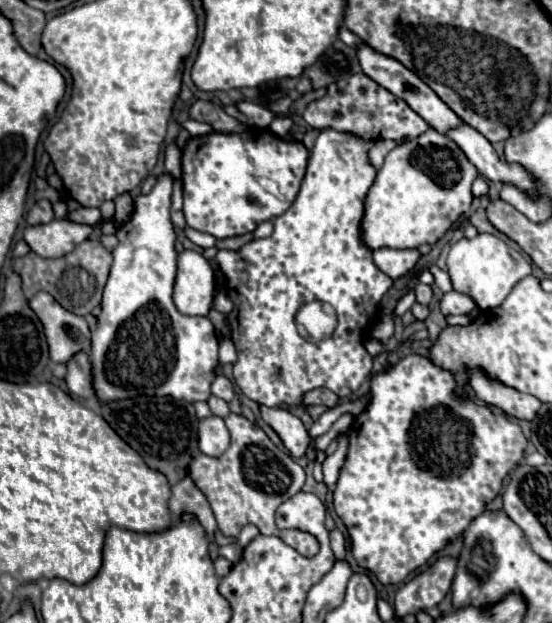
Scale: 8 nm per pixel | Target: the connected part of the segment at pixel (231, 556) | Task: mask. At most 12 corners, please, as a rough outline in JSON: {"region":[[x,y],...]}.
{"region":[[237,544],[219,548],[221,556],[231,561],[239,561],[242,550]]}

